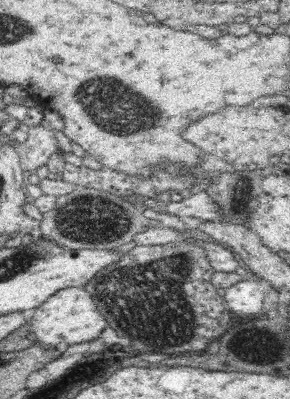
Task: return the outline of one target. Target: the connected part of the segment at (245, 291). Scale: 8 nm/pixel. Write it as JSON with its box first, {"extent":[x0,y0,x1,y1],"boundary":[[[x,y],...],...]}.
{"extent":[224,280,266,316],"boundary":[[[241,280],[224,290],[225,302],[234,314],[252,316],[264,307],[266,287],[256,280]]]}

